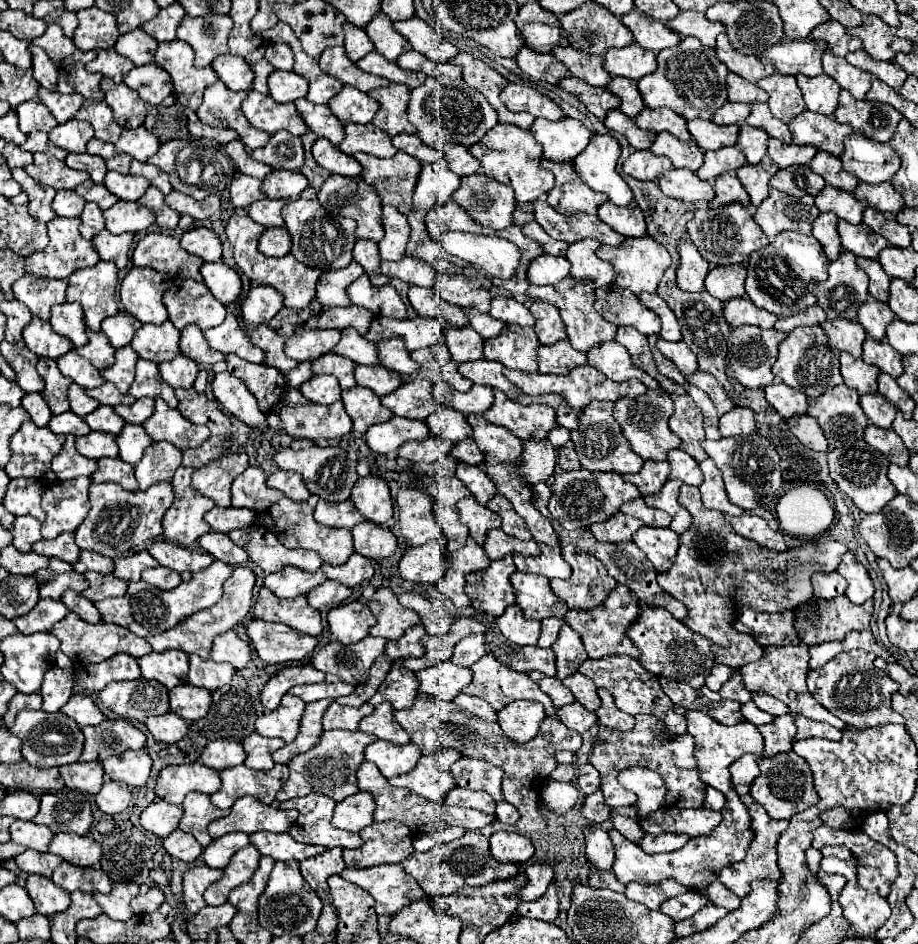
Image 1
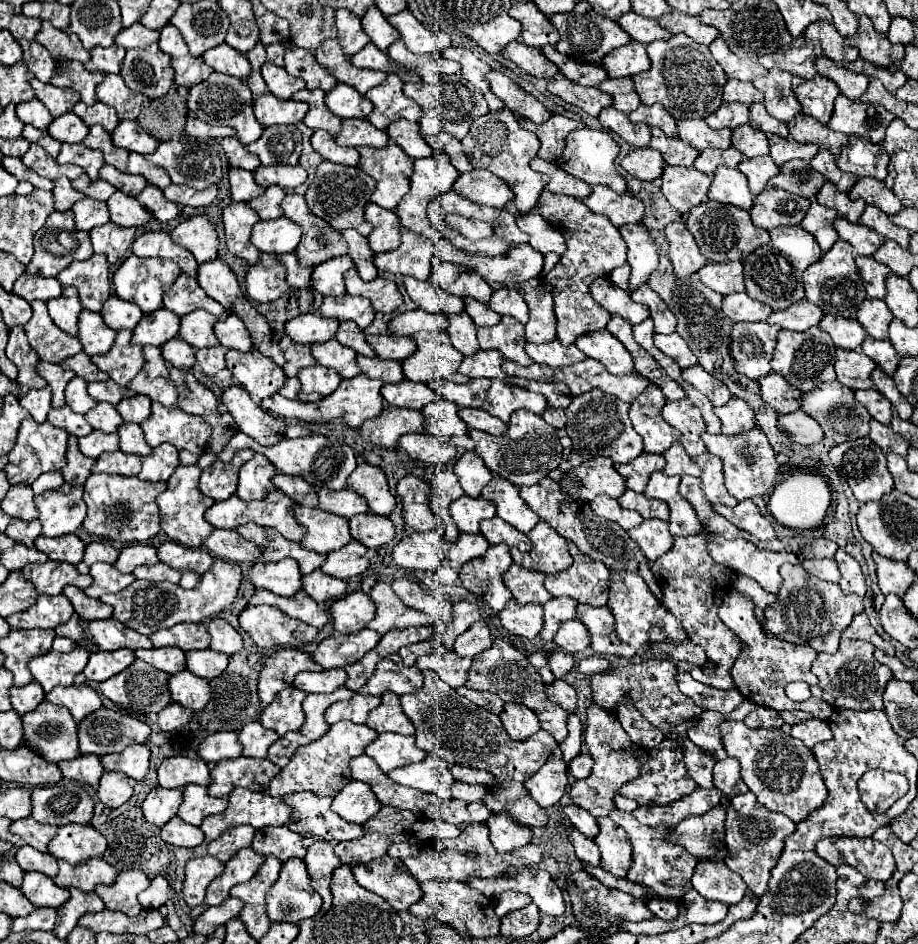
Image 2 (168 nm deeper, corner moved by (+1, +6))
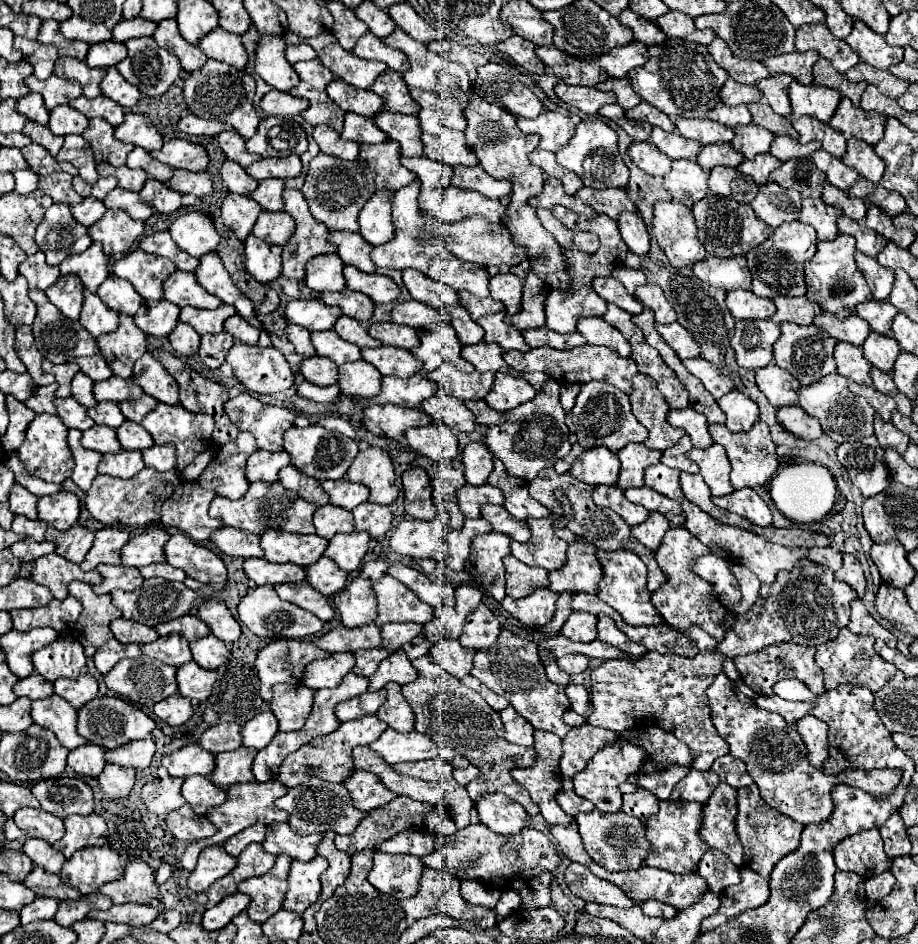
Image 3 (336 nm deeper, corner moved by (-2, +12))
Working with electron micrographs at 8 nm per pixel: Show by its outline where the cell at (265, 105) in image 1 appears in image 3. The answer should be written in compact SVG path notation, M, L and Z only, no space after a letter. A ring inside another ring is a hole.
M270 90L260 102L260 108L268 116L294 116L294 114L304 112L308 106L310 106L308 100L296 98L288 92L280 92L280 90Z

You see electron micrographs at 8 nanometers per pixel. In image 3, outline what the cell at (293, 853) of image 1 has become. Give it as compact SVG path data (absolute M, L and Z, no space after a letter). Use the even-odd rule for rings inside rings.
M286 822L282 824L272 824L268 826L266 832L266 840L264 840L264 850L268 854L286 854L294 860L302 860L302 862L310 862L316 856L316 846L320 844L322 834L310 834L310 836L302 836L296 834Z

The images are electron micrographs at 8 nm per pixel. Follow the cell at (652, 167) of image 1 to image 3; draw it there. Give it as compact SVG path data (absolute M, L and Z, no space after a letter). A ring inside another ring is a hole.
M632 142L628 146L628 156L640 170L648 172L650 176L664 176L672 164L672 160L658 152L658 148L654 148L650 142Z

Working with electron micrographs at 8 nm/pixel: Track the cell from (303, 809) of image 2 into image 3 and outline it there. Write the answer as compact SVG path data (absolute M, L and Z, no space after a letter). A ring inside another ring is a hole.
M318 776L308 780L306 784L298 784L288 790L282 798L276 800L276 806L290 814L290 828L298 834L314 834L314 832L336 832L336 834L352 834L356 824L366 816L366 812L358 810L352 804L352 798L344 784L332 784Z

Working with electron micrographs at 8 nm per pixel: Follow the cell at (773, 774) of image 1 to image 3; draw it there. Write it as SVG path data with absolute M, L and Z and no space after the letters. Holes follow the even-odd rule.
M724 672L716 676L706 694L712 708L712 722L718 734L730 744L730 754L746 764L748 774L760 788L762 800L770 808L782 812L784 816L804 826L822 824L830 818L834 810L832 788L836 784L846 784L860 788L864 792L872 792L876 796L886 796L892 790L892 786L900 782L898 772L870 772L846 768L838 776L828 776L822 770L814 768L806 760L806 748L796 728L790 726L780 714L762 710L754 702L750 702L750 698L744 696L738 690L738 686L732 680L728 680L728 676L724 676Z

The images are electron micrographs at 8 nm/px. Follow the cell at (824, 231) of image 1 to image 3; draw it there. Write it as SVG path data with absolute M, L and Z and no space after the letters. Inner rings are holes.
M804 198L802 200L802 212L800 212L798 220L814 226L818 240L832 240L834 236L838 236L836 220L840 216L842 216L840 208L832 208L832 206L824 204L820 198L816 198L816 200Z

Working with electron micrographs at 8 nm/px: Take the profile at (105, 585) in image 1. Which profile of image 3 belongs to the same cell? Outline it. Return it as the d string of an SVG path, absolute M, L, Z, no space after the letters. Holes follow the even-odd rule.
M100 564L96 570L102 576L102 584L94 586L96 594L110 594L116 588L120 588L120 590L134 590L134 588L138 588L144 582L144 578L138 572L138 568Z

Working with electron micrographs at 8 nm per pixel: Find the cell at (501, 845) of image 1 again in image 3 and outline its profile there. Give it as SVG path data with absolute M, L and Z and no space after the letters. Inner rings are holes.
M482 794L474 802L474 808L480 824L492 832L508 836L528 826L528 814L524 814L524 808L504 794Z

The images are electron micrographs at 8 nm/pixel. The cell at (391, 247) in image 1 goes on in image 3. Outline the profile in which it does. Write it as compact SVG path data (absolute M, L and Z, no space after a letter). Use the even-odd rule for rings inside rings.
M376 190L366 206L360 210L358 224L360 234L372 246L386 244L394 236L394 224L390 220L390 206L392 206L392 190Z

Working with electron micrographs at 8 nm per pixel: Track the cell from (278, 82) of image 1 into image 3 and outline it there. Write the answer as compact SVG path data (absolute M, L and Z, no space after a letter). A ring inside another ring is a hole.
M260 36L256 48L256 74L270 84L274 90L290 92L298 84L298 76L284 56L286 40L284 36Z

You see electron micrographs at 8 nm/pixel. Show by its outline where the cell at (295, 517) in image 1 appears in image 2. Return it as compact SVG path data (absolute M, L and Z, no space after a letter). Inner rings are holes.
M293 504L293 516L305 528L305 536L299 540L299 544L307 550L329 554L351 542L349 524L337 514Z

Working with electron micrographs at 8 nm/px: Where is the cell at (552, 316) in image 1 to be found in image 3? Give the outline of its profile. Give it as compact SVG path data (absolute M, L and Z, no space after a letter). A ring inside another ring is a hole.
M528 272L526 280L524 280L522 310L514 316L506 316L504 320L520 332L524 332L528 328L542 328L546 324L546 320L544 320L544 300L546 300L548 292L550 292L550 288L538 276Z

